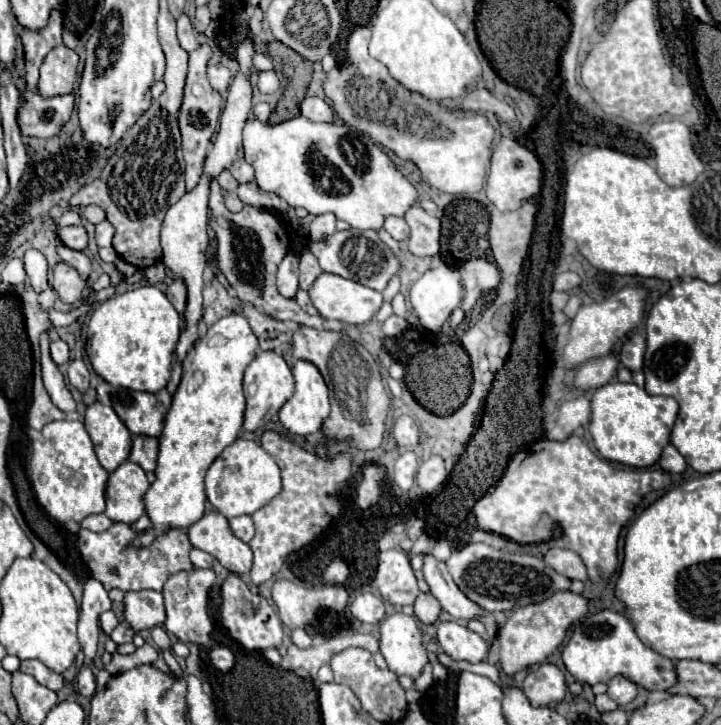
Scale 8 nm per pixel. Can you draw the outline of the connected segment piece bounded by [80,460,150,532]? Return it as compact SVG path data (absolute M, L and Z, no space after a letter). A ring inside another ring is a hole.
M126 460L108 478L106 512L84 518L80 526L94 532L102 532L108 530L113 522L130 524L138 520L144 514L142 496L148 490L148 486L150 484L146 480L144 470L138 464Z

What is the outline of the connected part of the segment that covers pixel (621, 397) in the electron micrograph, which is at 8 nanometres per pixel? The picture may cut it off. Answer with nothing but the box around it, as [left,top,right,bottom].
[588,382,678,468]

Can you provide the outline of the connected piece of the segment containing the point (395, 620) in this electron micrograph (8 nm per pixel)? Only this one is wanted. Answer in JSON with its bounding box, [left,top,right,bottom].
[380,612,428,678]

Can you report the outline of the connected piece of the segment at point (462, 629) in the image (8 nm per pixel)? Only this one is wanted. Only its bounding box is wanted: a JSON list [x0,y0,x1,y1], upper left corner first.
[436,620,488,664]

